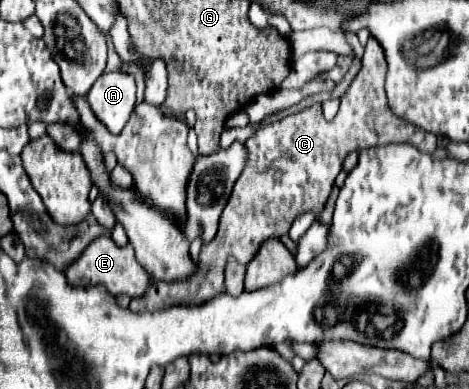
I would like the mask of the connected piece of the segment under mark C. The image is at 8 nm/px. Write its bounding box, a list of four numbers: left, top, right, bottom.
[129,38,437,312]

